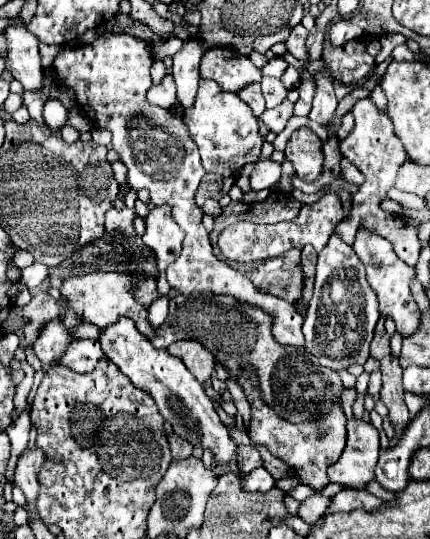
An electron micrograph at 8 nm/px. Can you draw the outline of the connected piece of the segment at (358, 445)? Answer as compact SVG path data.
M352 419L346 423L348 439L340 459L328 467L328 479L346 489L360 491L374 479L378 461L378 431L372 423Z

